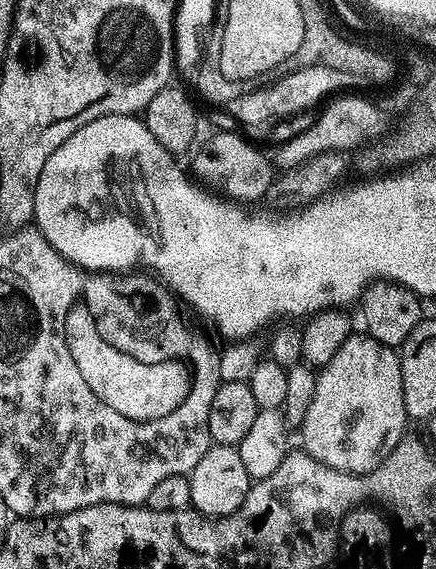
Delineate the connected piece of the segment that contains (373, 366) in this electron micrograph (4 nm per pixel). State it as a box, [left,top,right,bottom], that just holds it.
[298,332,410,474]

